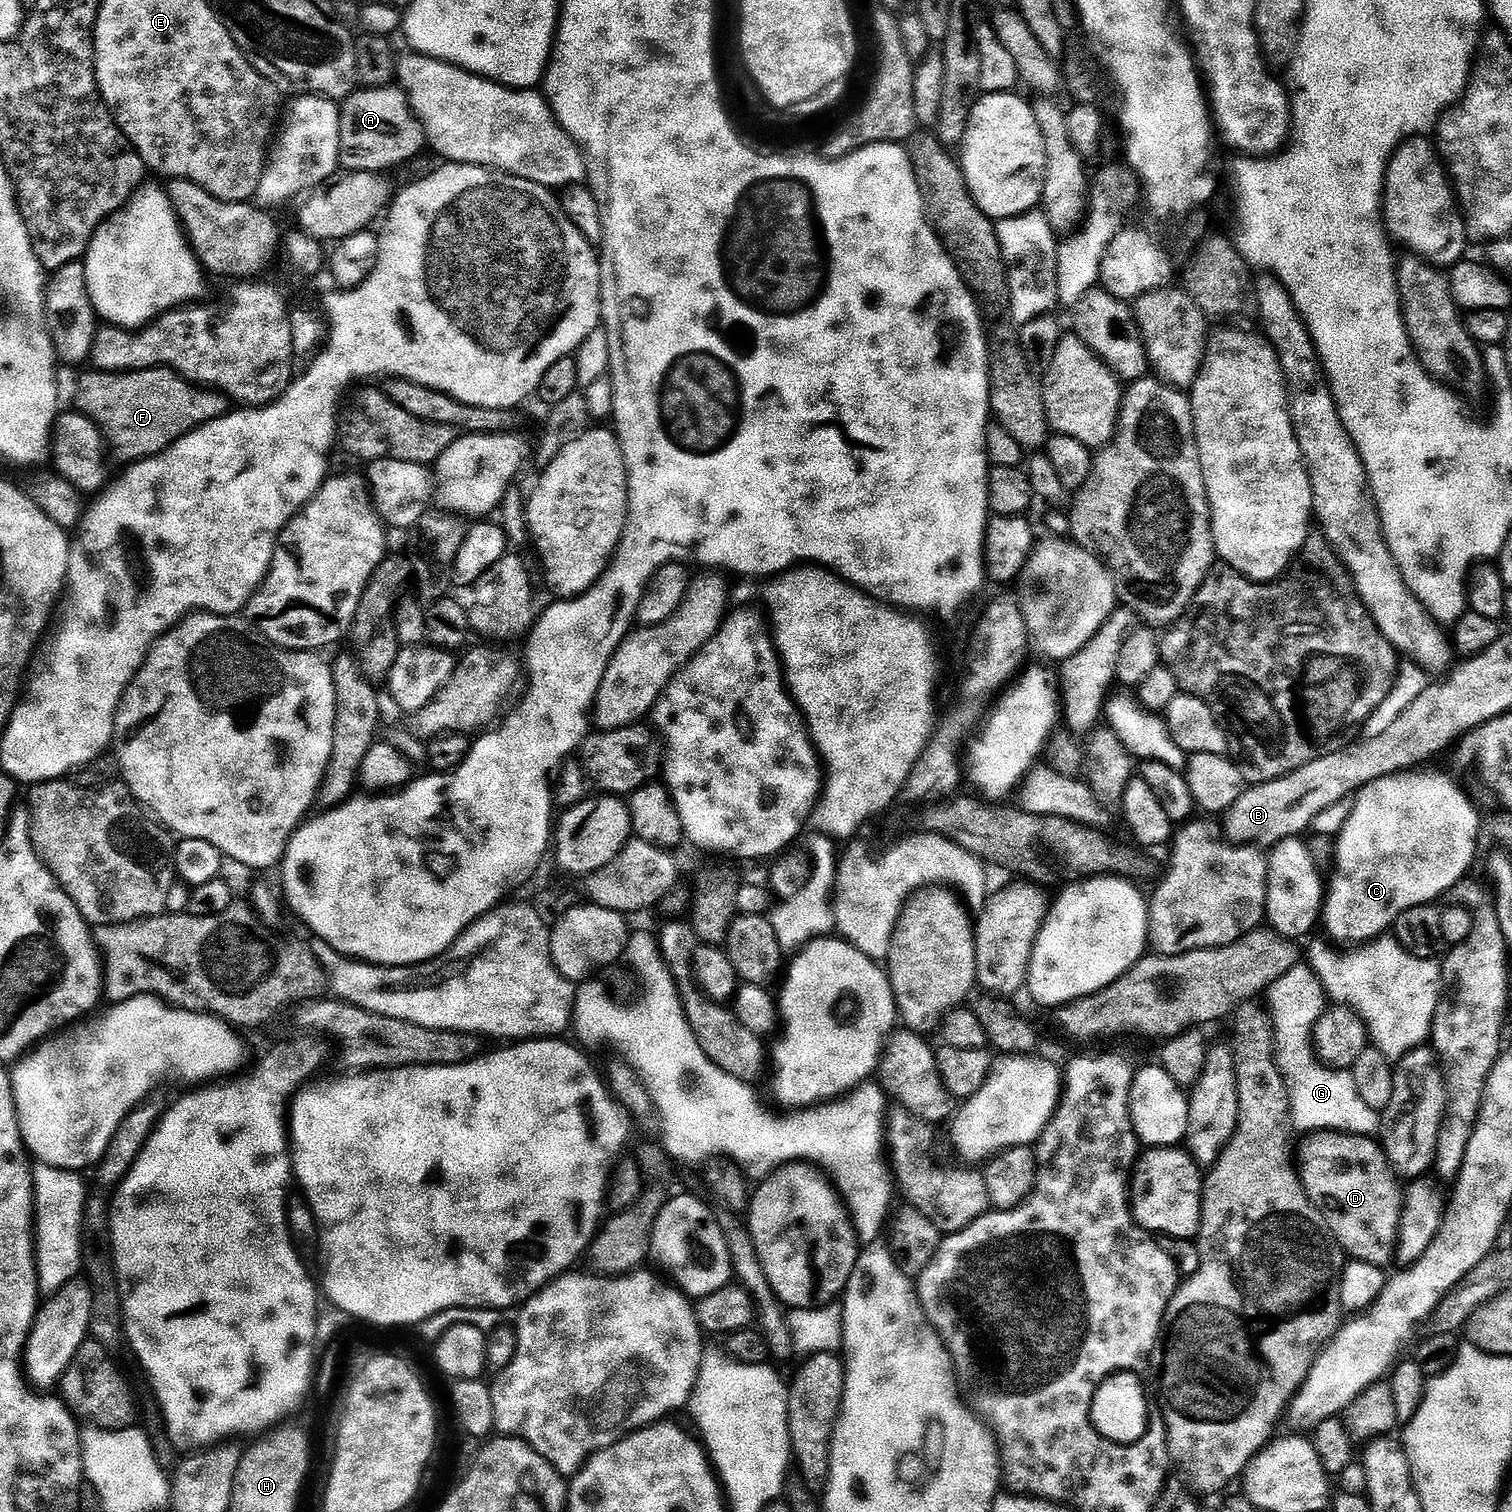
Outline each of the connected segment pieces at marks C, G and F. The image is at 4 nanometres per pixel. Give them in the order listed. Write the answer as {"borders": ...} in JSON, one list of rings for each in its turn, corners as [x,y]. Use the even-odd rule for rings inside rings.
{"borders":[[[[1424,770],[1400,771],[1395,775],[1380,777],[1365,785],[1356,792],[1352,800],[1352,813],[1342,826],[1340,835],[1335,837],[1336,873],[1332,876],[1332,884],[1327,885],[1326,899],[1322,909],[1322,924],[1328,927],[1328,932],[1336,940],[1354,940],[1350,942],[1367,942],[1385,935],[1395,925],[1398,914],[1402,910],[1410,910],[1419,904],[1430,904],[1439,901],[1455,884],[1469,875],[1468,867],[1476,856],[1476,839],[1480,836],[1480,816],[1474,805],[1468,801],[1468,796],[1448,776],[1440,772],[1420,772]]],[[[1299,964],[1289,970],[1277,983],[1271,985],[1266,993],[1269,1017],[1272,1020],[1273,1045],[1276,1064],[1286,1082],[1287,1096],[1291,1100],[1291,1118],[1293,1127],[1301,1132],[1337,1131],[1349,1135],[1372,1136],[1380,1128],[1381,1113],[1359,1098],[1351,1071],[1329,1068],[1322,1063],[1315,1052],[1313,1042],[1317,1021],[1325,1012],[1328,999],[1324,987],[1309,965]]],[[[163,366],[158,368],[137,368],[135,372],[101,372],[88,370],[76,388],[75,407],[84,416],[89,416],[96,424],[96,429],[104,436],[105,445],[123,462],[145,460],[157,456],[166,450],[178,438],[186,433],[201,428],[211,420],[227,416],[230,411],[230,401],[222,392],[210,388],[201,388],[184,379],[179,372],[173,372]]]]}

